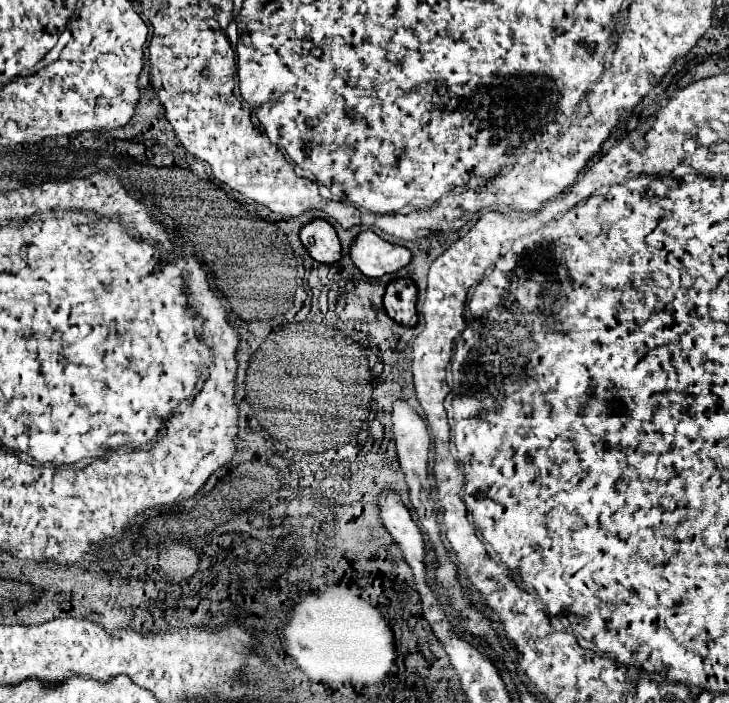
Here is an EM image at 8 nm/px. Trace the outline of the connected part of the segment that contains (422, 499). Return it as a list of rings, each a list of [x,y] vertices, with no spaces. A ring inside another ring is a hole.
[[[396,399],[392,403],[392,433],[394,433],[394,441],[396,441],[396,449],[398,449],[398,461],[400,461],[402,473],[406,475],[406,483],[410,489],[410,501],[412,501],[414,509],[418,509],[418,515],[422,519],[432,521],[432,513],[422,511],[422,509],[434,509],[434,505],[428,497],[430,495],[430,481],[428,481],[430,435],[428,435],[428,429],[426,429],[426,423],[422,421],[422,417],[406,399]]]

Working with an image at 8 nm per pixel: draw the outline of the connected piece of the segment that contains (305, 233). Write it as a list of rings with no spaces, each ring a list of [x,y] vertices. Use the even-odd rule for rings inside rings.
[[[314,219],[300,229],[300,241],[308,253],[320,263],[336,263],[340,259],[340,241],[334,227],[324,219]]]

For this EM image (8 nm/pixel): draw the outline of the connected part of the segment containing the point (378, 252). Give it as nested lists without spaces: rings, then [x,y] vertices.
[[[362,231],[350,243],[350,259],[366,277],[382,277],[406,267],[412,253],[380,239],[374,231]]]

